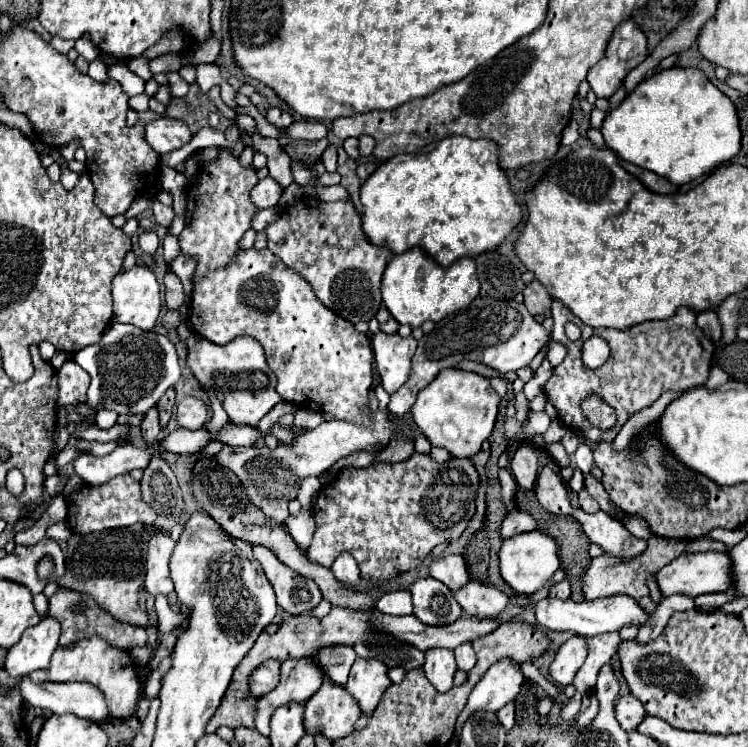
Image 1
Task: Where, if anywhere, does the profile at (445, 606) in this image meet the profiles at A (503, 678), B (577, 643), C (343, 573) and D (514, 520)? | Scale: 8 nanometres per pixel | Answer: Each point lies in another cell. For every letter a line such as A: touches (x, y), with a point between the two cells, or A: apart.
A: apart
B: apart
C: apart
D: apart

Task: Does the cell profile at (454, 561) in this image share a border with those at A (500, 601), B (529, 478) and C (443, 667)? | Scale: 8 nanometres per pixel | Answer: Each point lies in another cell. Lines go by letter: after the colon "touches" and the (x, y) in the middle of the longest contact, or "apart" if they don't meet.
A: touches (463, 586)
B: apart
C: apart

